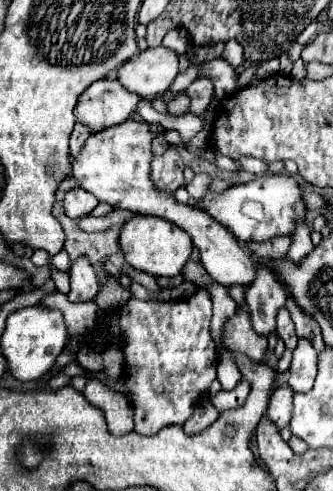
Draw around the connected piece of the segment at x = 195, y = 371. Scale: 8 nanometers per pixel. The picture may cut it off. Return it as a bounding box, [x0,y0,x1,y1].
[120,289,218,429]

